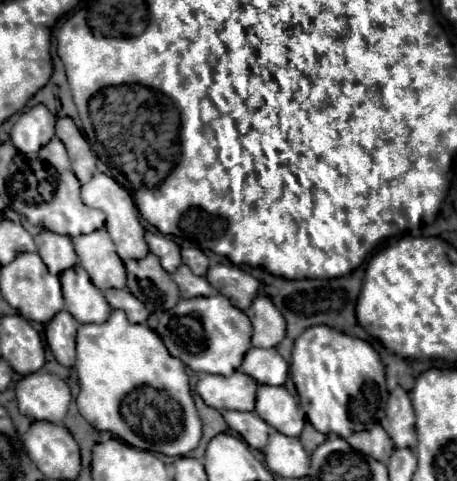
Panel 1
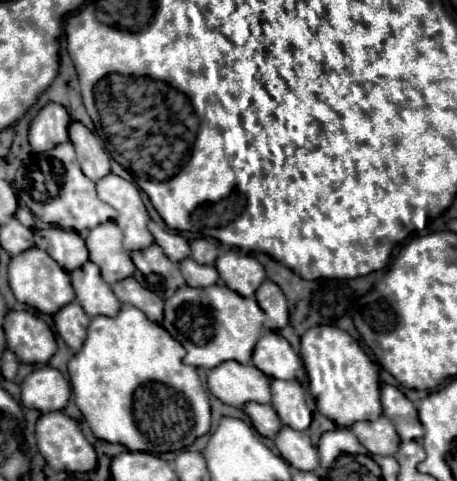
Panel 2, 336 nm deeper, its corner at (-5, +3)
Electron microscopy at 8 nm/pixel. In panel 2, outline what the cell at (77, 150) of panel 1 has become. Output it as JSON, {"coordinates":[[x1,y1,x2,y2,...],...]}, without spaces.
{"coordinates":[[71,122,69,138,75,146,81,170,89,180,97,182,99,178,110,173,111,157,96,133,87,130,81,122]]}

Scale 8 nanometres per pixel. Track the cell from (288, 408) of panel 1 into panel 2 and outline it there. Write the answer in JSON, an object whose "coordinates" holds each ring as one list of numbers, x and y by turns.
{"coordinates":[[273,380,271,392,273,392,273,408,281,416,283,424,289,424,291,428,305,430,311,424,311,410,305,404,306,391,295,380]]}

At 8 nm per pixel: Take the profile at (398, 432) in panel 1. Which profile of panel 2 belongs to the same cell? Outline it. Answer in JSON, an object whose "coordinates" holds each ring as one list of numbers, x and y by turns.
{"coordinates":[[383,384,381,386,381,404,383,404,383,414,393,420,393,426,397,428,397,434,401,440,421,440,423,438,423,426,417,418,417,410,407,396,391,386]]}

